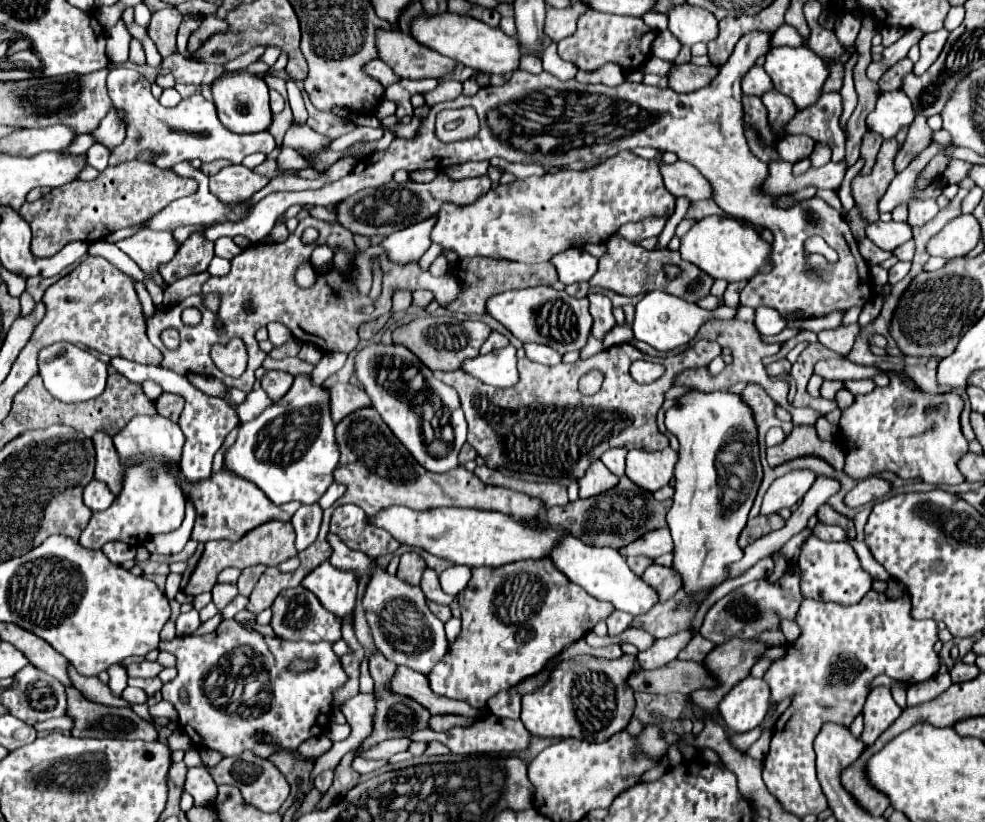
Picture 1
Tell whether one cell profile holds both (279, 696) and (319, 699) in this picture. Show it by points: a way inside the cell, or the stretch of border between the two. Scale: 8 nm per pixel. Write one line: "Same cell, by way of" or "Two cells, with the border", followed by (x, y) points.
Same cell, by way of (309, 706)

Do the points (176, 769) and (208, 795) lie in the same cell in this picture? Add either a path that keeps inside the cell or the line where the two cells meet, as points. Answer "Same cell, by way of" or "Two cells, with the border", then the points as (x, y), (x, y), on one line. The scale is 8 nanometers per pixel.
Two cells, with the border (182, 789), (187, 777), (188, 768)

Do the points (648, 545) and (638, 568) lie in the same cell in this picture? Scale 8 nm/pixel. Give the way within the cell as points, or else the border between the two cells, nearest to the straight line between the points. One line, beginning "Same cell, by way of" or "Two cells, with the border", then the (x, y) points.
Two cells, with the border (626, 559), (628, 557), (646, 556), (648, 559), (654, 561)

